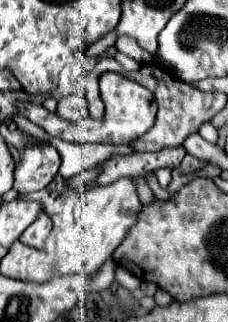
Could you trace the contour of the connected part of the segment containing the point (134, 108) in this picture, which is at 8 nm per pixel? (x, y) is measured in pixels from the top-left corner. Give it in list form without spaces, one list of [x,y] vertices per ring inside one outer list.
[[[104,73],[100,75],[100,95],[104,99],[106,105],[106,115],[102,121],[94,121],[90,117],[78,121],[78,123],[70,123],[60,119],[56,113],[48,113],[42,105],[30,105],[30,103],[20,103],[18,105],[18,115],[34,121],[36,125],[40,125],[42,129],[46,129],[46,133],[50,133],[52,137],[60,137],[64,141],[70,143],[130,143],[132,139],[144,135],[156,119],[156,99],[154,95],[142,87],[140,83],[122,77],[122,73]]]

